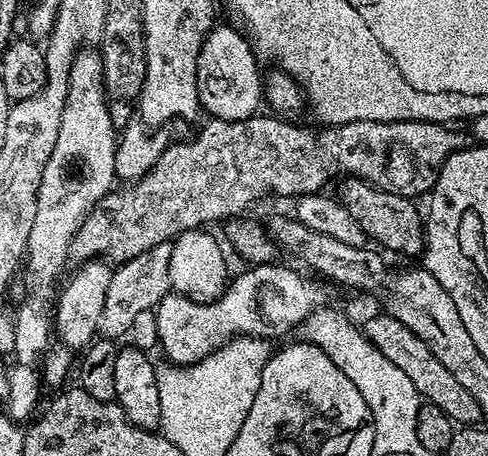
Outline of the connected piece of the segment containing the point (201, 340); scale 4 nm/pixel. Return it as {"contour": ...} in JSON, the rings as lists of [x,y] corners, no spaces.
{"contour":[[[275,262],[249,267],[248,271],[242,273],[237,279],[235,277],[228,284],[223,295],[214,302],[196,303],[180,294],[168,293],[155,310],[158,320],[158,344],[161,351],[164,350],[169,357],[167,359],[175,365],[188,365],[200,362],[206,355],[210,355],[219,347],[224,346],[231,338],[280,336],[290,328],[295,329],[310,312],[331,303],[332,292],[330,289],[332,288],[325,281],[306,278],[281,264]]]}

